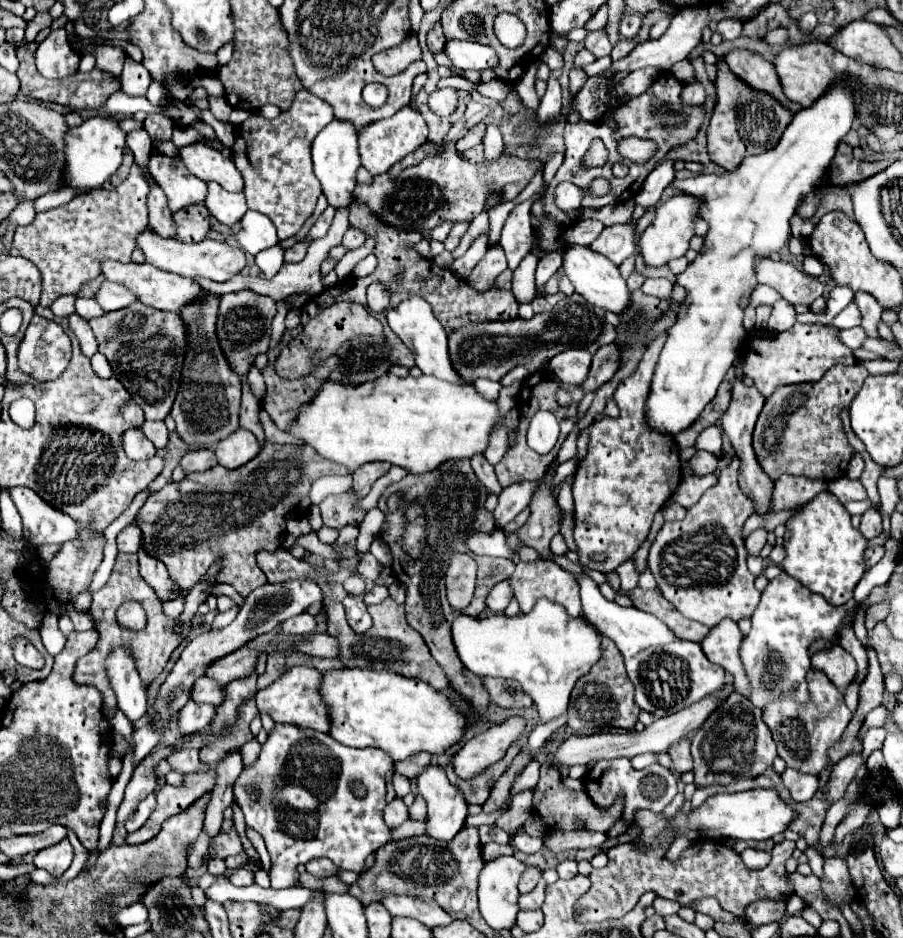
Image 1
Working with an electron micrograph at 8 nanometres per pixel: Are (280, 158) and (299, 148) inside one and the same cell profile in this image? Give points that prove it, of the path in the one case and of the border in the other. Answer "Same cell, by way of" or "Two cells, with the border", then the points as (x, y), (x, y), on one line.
Same cell, by way of (289, 151)

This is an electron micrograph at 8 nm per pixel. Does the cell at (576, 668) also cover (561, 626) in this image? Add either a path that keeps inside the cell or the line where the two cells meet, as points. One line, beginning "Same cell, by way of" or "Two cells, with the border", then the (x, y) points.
Same cell, by way of (560, 647)

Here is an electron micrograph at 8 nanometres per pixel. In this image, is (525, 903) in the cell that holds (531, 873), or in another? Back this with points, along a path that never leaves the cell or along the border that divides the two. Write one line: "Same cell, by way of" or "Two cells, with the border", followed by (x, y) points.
Two cells, with the border (519, 893), (532, 892), (532, 890), (534, 890), (534, 888), (536, 888), (536, 886), (538, 885), (538, 882), (541, 880), (541, 878)

